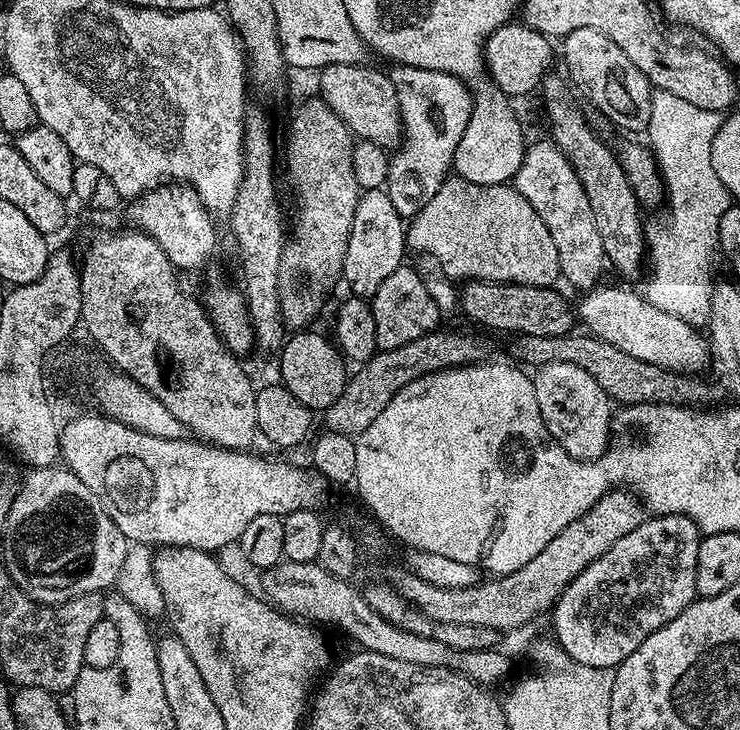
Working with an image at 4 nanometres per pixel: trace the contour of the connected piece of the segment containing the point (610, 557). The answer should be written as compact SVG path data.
M652 516L645 519L634 530L630 530L630 534L626 534L626 538L618 538L618 542L614 542L614 546L610 546L610 550L606 550L606 554L602 554L602 558L598 558L594 562L590 562L590 566L586 566L586 570L582 570L582 574L578 574L578 578L574 578L570 582L570 586L566 586L566 590L556 600L556 607L551 609L552 628L556 631L554 640L565 654L576 663L582 666L592 667L608 667L616 669L623 660L630 658L630 654L634 654L634 650L638 650L638 646L642 646L642 642L646 642L646 638L650 638L650 634L654 634L654 630L662 630L662 626L666 626L666 622L674 622L674 618L678 618L678 614L682 614L682 610L686 610L686 606L690 606L693 600L697 599L696 595L696 571L698 570L698 546L702 539L702 533L696 527L690 518L685 516Z

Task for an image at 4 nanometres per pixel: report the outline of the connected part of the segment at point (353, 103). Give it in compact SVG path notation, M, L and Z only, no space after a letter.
M367 63L326 65L319 69L319 99L325 100L346 122L353 137L369 140L379 148L392 150L401 143L402 133L396 86L387 71L379 72L376 68L368 68Z

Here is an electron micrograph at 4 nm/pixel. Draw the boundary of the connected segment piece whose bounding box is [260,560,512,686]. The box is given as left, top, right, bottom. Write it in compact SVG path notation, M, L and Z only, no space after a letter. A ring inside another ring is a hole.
M284 560L273 568L263 569L261 576L264 576L260 580L261 586L264 587L263 599L273 608L308 622L321 620L324 624L337 624L346 635L353 636L360 643L357 645L365 652L386 654L386 658L398 658L398 662L414 662L427 668L450 668L481 686L502 683L512 668L511 662L500 650L483 648L477 652L459 652L450 646L442 646L442 642L434 638L422 638L386 622L386 618L382 618L382 614L378 614L366 602L363 591L359 587L356 589L355 583L330 574L330 570L317 564L315 560Z

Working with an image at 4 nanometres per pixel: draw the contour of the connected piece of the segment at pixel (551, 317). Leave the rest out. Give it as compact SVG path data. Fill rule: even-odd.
M470 280L460 292L460 308L476 324L492 332L512 332L519 335L564 336L573 331L577 313L555 287L539 288L525 284L495 284L485 280Z

